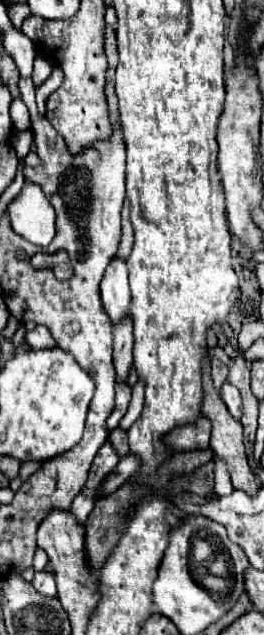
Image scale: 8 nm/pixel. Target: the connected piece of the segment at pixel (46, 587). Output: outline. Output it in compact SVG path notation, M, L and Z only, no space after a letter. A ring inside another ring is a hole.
M49 570L37 572L35 578L33 578L33 586L35 586L39 592L43 592L45 596L55 596L55 594L57 594L57 590L55 590L55 578L51 576Z

